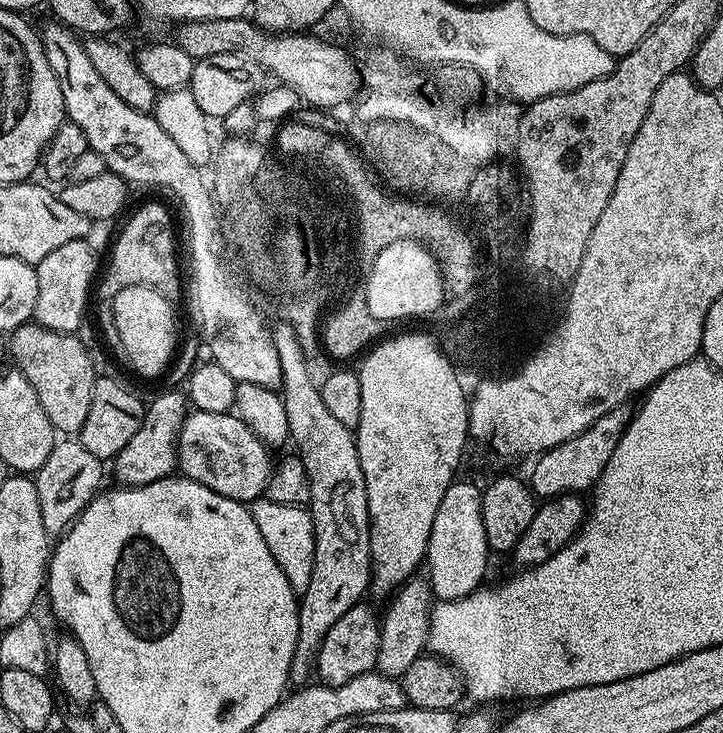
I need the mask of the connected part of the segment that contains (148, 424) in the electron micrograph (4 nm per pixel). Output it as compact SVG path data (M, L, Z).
M183 391L164 392L151 405L147 405L144 420L138 434L122 446L122 450L110 461L110 472L116 475L115 483L125 488L146 486L150 482L165 480L177 471L176 437L180 435L180 424L186 415L186 396Z

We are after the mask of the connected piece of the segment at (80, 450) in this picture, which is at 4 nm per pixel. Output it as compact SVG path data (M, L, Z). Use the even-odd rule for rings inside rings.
M57 439L54 450L50 450L50 458L46 458L44 465L34 473L38 486L38 503L42 506L42 526L48 531L49 537L59 538L71 528L81 510L101 491L100 483L104 480L104 472L106 476L106 468L102 461L94 458L94 454L90 454L90 450L86 450L86 446L82 446L79 439Z

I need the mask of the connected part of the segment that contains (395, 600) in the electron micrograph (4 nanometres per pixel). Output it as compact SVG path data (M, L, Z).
M424 578L408 580L393 591L387 601L388 609L382 612L378 662L375 671L384 676L398 678L406 674L406 670L410 670L410 666L418 657L425 655L433 603L434 597L429 581Z

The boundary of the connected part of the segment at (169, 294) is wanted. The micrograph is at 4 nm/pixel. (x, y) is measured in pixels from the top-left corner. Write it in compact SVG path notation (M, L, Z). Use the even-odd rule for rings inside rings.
M144 204L124 224L108 269L103 269L104 288L115 294L126 286L150 286L162 294L162 298L176 302L180 296L180 268L176 265L176 228L172 216L160 204Z

